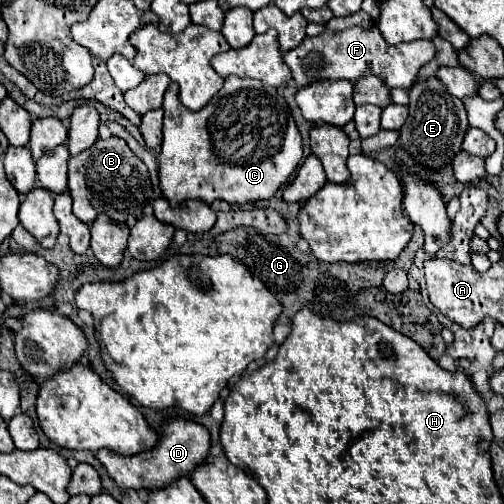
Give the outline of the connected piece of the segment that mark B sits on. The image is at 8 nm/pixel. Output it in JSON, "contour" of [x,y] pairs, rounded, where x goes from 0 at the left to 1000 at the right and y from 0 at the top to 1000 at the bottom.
{"contour":[[[196,276],[188,292],[137,315],[137,387],[145,395],[145,423],[165,442],[181,446],[192,427],[212,427],[232,442],[252,442],[256,435],[276,435],[284,411],[300,395],[300,359],[288,323],[264,308],[244,276]]]}

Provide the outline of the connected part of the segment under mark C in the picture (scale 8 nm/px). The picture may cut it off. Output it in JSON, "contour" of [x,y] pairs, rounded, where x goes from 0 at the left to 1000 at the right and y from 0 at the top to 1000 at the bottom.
{"contour":[[[454,149],[442,177],[399,220],[375,220],[351,196],[355,173],[339,165],[323,192],[323,284],[315,308],[315,371],[323,391],[347,411],[371,395],[395,395],[411,407],[438,395],[450,403],[498,403],[538,395],[550,375],[577,351],[601,312],[597,264],[585,252],[573,208],[546,173],[530,173],[506,157]]]}

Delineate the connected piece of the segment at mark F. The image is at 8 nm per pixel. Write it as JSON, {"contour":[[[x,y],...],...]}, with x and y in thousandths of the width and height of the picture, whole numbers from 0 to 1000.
{"contour":[[[748,50],[740,54],[696,54],[685,62],[645,62],[629,73],[605,73],[601,85],[562,109],[577,149],[593,173],[609,173],[629,161],[673,161],[708,157],[724,145],[744,145],[768,161],[772,173],[812,177],[823,149],[863,109],[855,81],[815,81],[792,89],[768,89]]]}

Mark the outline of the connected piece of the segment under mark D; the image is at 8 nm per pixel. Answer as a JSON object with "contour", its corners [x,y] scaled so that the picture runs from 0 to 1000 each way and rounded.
{"contour":[[[339,831],[323,843],[323,867],[308,891],[276,899],[276,903],[260,903],[260,907],[240,907],[204,891],[192,899],[192,907],[240,970],[308,974],[308,970],[323,970],[339,962],[355,946],[379,942],[387,927],[407,919],[415,903],[415,887],[419,887],[415,855],[403,843],[371,835],[371,831]]]}

